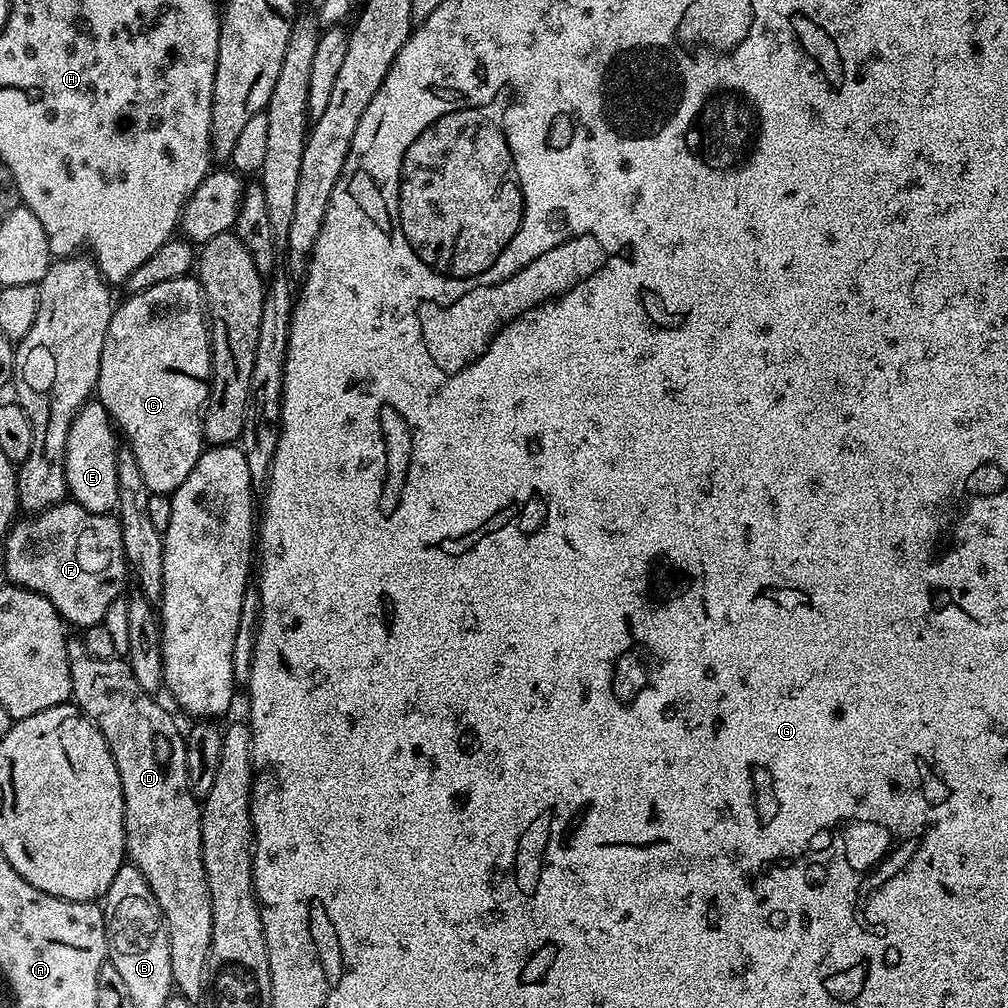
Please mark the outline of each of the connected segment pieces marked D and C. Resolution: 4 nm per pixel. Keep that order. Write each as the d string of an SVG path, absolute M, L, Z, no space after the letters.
M72 638L68 641L68 661L72 675L72 700L84 715L92 719L102 738L106 738L114 766L118 766L124 795L124 851L130 863L142 870L142 878L150 882L154 898L158 898L158 906L162 906L170 938L170 974L175 991L198 1002L204 982L210 976L208 955L214 920L210 910L206 870L202 862L201 805L190 790L186 774L185 733L182 728L180 732L175 718L156 701L157 697L138 686L138 678L134 678L134 670L128 665L127 659L103 660L91 656L83 639Z
M189 274L170 282L158 282L158 286L131 293L127 298L129 300L115 305L108 323L95 395L122 436L124 431L127 447L132 449L148 489L153 493L171 494L190 478L194 462L198 462L206 447L202 413L212 382L212 337L204 293L200 290L199 279Z

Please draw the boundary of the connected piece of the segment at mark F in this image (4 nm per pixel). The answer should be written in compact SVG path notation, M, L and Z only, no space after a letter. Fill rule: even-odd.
M65 502L55 504L44 512L29 515L28 520L17 519L8 529L8 536L2 542L4 548L4 572L7 583L20 588L29 588L42 594L58 610L65 625L72 624L79 630L87 630L104 622L106 610L115 600L125 595L124 587L130 584L128 559L122 546L122 530L115 515L91 512L81 504Z

